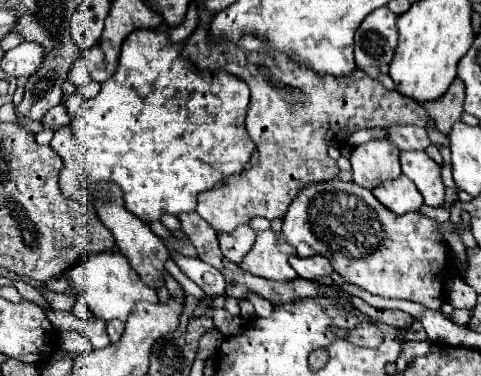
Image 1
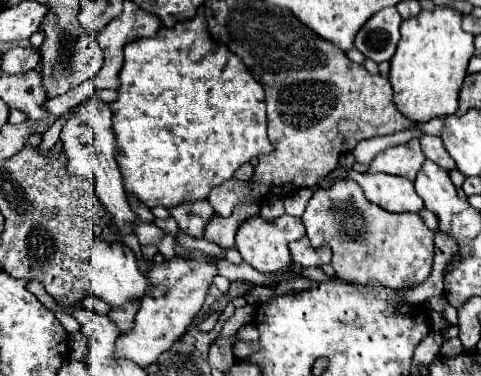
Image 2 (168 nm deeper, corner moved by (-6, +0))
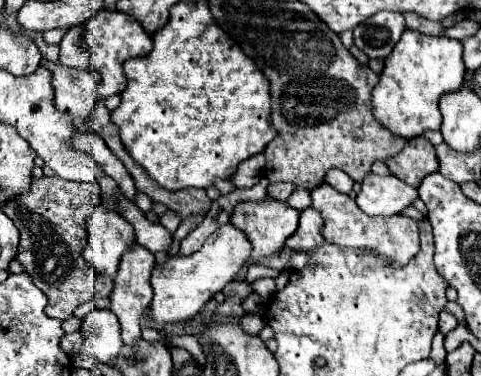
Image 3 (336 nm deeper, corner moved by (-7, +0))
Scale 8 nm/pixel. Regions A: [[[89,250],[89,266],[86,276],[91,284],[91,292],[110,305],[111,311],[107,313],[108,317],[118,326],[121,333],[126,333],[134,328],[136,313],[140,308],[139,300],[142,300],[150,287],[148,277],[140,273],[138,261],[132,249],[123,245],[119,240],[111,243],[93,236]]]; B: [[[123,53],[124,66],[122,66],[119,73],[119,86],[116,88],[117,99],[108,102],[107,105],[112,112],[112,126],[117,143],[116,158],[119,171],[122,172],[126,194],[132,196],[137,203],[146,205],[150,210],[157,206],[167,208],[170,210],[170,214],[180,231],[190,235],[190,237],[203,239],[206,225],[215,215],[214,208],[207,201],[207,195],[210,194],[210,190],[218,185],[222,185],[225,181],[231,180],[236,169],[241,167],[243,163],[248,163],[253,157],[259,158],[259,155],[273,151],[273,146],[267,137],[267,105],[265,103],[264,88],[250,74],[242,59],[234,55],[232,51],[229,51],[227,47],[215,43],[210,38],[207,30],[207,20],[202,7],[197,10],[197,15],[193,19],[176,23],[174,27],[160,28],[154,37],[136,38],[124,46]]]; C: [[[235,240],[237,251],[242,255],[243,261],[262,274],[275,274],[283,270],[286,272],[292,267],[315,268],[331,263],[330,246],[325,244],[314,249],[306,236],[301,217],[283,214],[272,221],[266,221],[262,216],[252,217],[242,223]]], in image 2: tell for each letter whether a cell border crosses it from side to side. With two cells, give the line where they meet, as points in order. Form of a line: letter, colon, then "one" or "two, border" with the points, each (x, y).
A: two, border (138, 301), (125, 302), (119, 307), (111, 308)
B: two, border (206, 199), (201, 198), (191, 202), (183, 202), (169, 209)
C: two, border (305, 236), (294, 240), (288, 246), (292, 266)

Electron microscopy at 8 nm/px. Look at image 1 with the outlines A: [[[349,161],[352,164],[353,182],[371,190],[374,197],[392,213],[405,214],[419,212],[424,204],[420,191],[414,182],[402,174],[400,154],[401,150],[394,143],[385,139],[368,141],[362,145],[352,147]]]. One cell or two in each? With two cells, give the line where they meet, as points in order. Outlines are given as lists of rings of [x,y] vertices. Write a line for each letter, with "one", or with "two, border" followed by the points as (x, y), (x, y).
A: two, border (402, 174), (397, 178), (384, 180), (371, 190)

